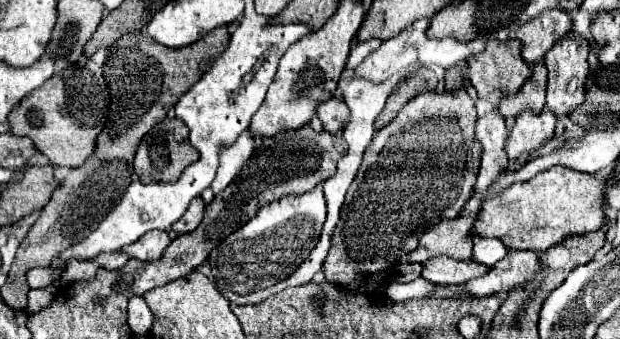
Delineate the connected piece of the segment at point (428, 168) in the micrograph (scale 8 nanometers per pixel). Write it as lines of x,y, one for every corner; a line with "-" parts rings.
456,89
456,95
452,91
428,91
428,93
420,93
416,95
414,99
410,99
402,109
400,113
396,115
396,119
392,123
388,123
386,127
382,127
376,135
374,135
374,141
370,143
370,147
366,149
366,155
364,155
364,161
362,161
362,167
354,179
354,183
350,185
348,193
346,193
346,201
344,201
344,207
342,207
342,213
340,213
340,221
334,229
334,237
332,237
332,247
330,247
330,253
324,261
324,273
326,273
326,281
334,283
334,285
348,285
352,283
354,279
360,277
360,271
380,271
380,269
388,269
390,265
396,265
396,263
404,263
408,261
408,253
418,245
418,239
422,235
422,231
430,225
436,225
440,223
444,217
446,219
454,219
460,215
464,203
468,201
468,197
472,195
472,187
476,183
476,175
478,175
478,167
480,167
480,153
482,153
482,145
478,143
476,135
474,135
474,125
476,125
476,105
474,101
470,99
470,95
466,93
466,89

